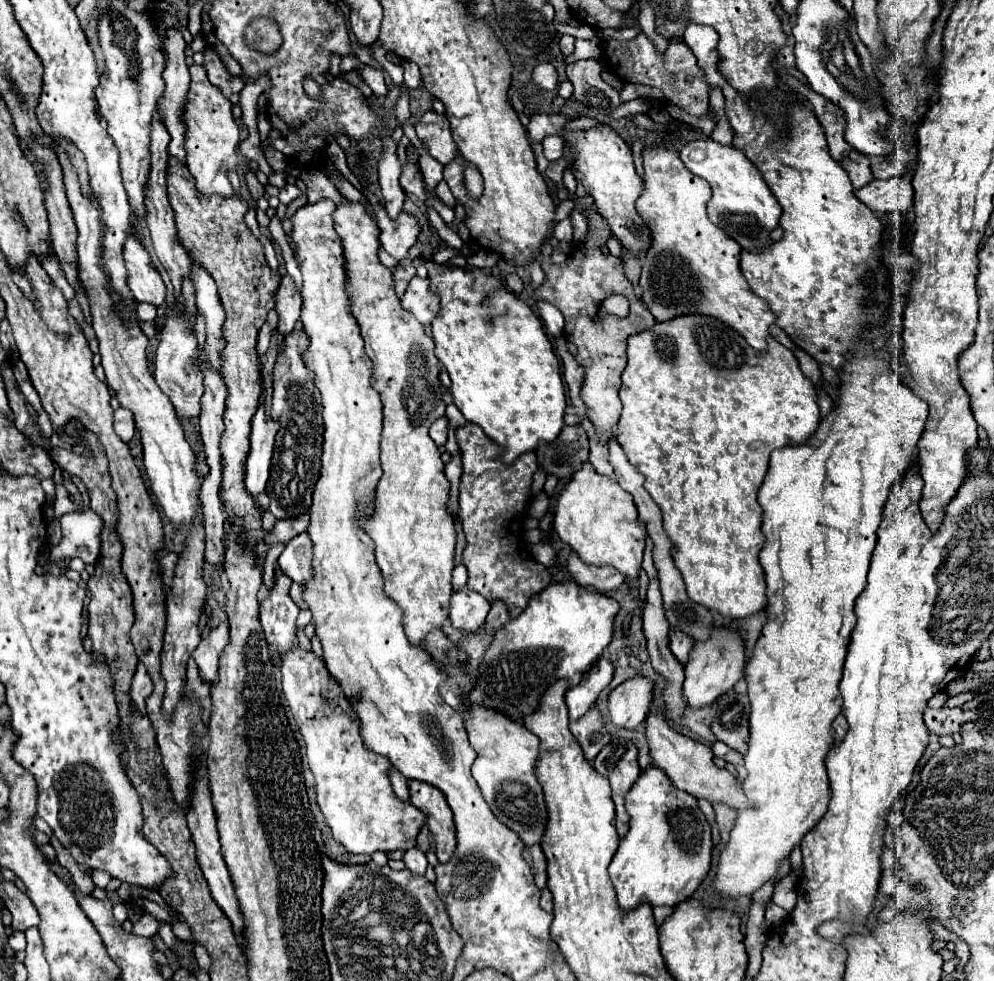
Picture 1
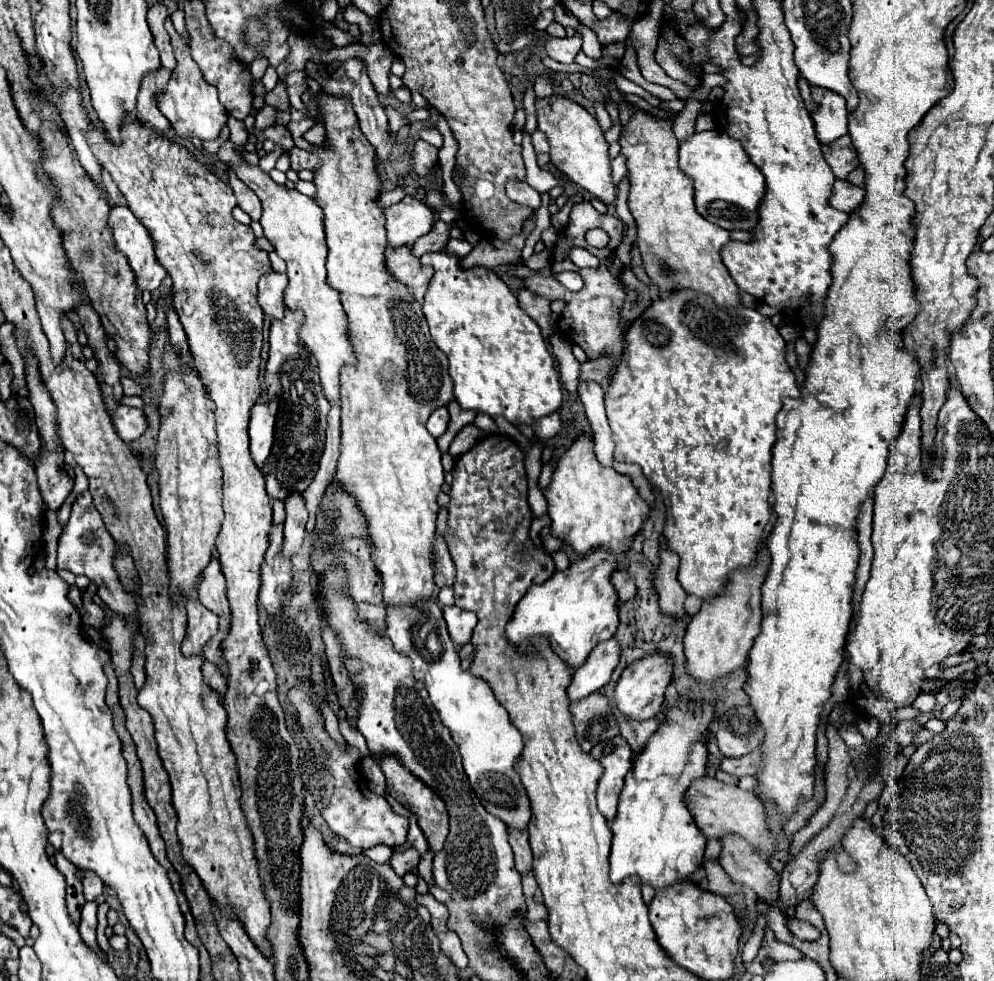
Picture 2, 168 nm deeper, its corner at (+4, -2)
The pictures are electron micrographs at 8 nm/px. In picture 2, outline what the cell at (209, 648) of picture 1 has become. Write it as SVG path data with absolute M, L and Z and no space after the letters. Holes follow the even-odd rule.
M186 602L188 610L188 630L182 642L184 656L204 656L206 642L218 632L218 614L208 610L202 602Z

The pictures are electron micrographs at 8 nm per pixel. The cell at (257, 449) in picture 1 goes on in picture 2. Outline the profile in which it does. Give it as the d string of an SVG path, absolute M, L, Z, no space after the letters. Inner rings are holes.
M258 402L250 412L250 426L248 426L250 456L260 470L264 468L264 462L266 462L272 442L274 442L276 412L278 412L276 402L266 402L266 404Z

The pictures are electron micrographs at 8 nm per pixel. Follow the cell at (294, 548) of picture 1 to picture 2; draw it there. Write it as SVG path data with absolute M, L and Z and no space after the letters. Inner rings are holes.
M290 494L286 504L286 522L284 522L284 546L282 554L286 558L296 556L304 542L306 534L306 522L308 522L308 510L304 506L304 500L300 494Z

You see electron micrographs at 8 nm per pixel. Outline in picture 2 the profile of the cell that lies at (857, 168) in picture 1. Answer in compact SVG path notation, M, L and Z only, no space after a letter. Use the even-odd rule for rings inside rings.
M850 136L840 138L830 146L822 146L822 152L824 152L824 160L830 164L838 180L846 180L848 174L860 166L860 160L856 156L856 148L852 146Z

